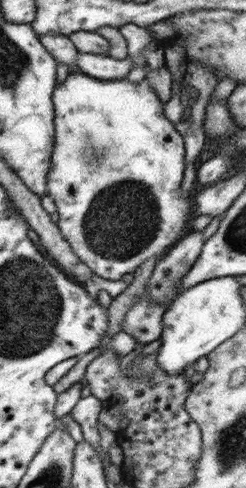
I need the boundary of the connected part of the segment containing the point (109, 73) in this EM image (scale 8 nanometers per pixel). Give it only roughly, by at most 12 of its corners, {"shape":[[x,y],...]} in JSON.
{"shape":[[78,53],[83,74],[100,81],[123,79],[133,69],[130,57]]}

